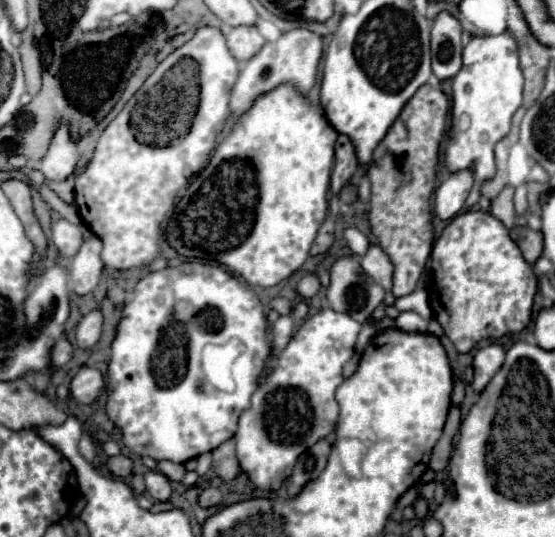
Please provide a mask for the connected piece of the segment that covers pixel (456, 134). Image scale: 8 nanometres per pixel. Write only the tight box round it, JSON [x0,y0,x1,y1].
[445,32,523,208]

